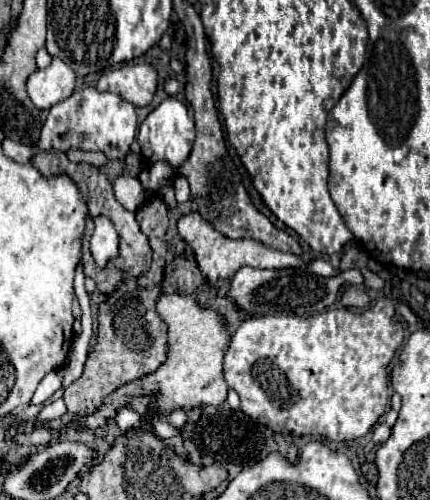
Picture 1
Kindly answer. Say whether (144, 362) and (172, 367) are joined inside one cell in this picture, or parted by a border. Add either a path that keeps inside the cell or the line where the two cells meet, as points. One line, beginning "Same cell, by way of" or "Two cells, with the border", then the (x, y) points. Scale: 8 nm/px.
Two cells, with the border (84, 414), (100, 406), (110, 393), (117, 391), (122, 385), (153, 373), (166, 360), (167, 327), (156, 311), (156, 303), (163, 294)

